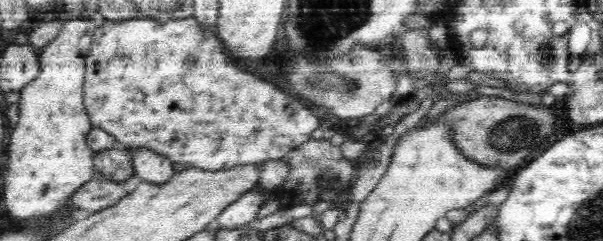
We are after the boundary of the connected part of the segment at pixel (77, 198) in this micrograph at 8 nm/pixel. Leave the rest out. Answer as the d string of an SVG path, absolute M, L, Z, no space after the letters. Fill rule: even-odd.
M133 173L130 178L119 182L106 178L88 180L72 194L70 202L88 209L85 215L91 215L116 204L124 196L128 196L136 188L137 182L138 178Z

